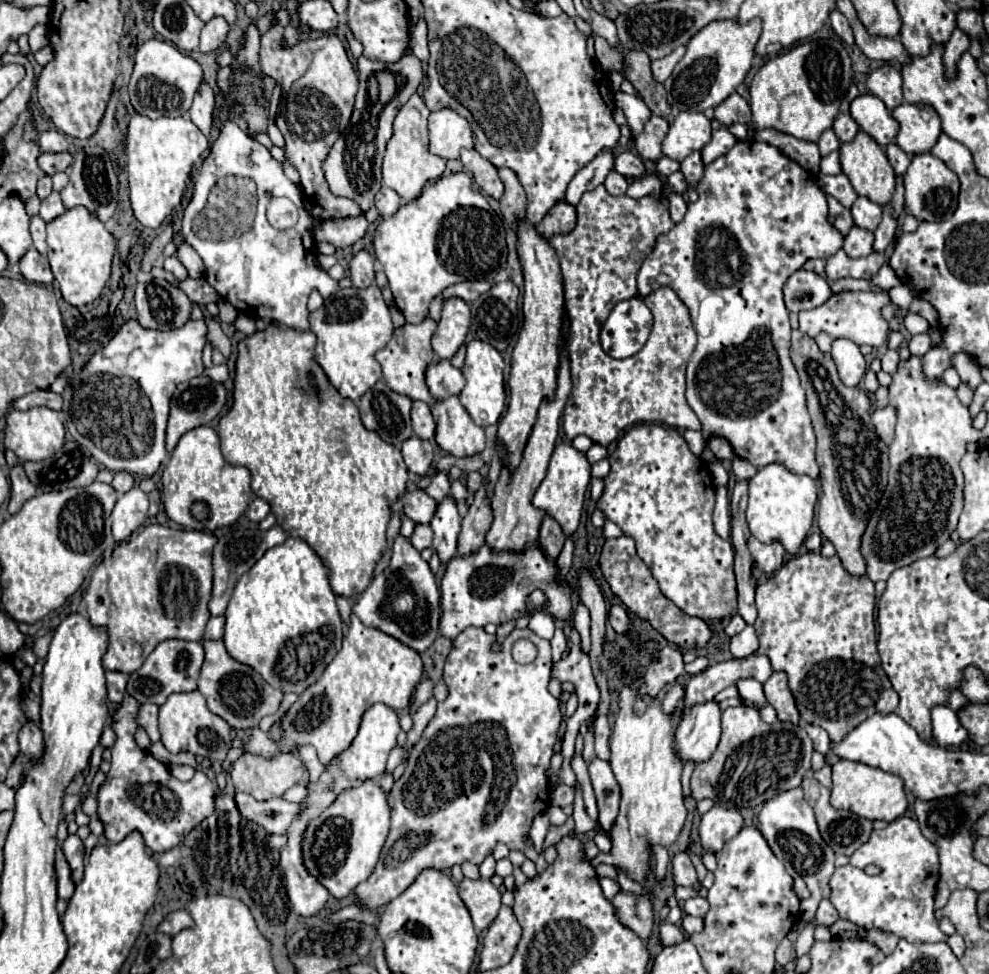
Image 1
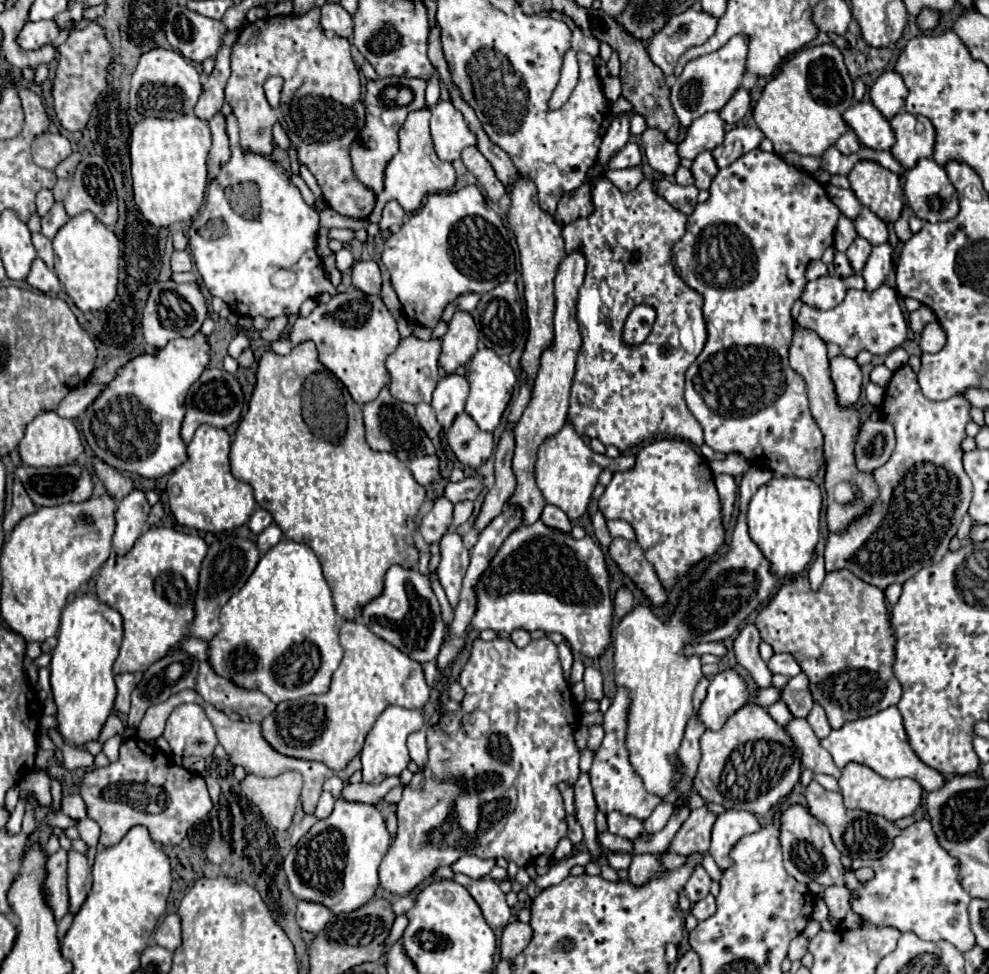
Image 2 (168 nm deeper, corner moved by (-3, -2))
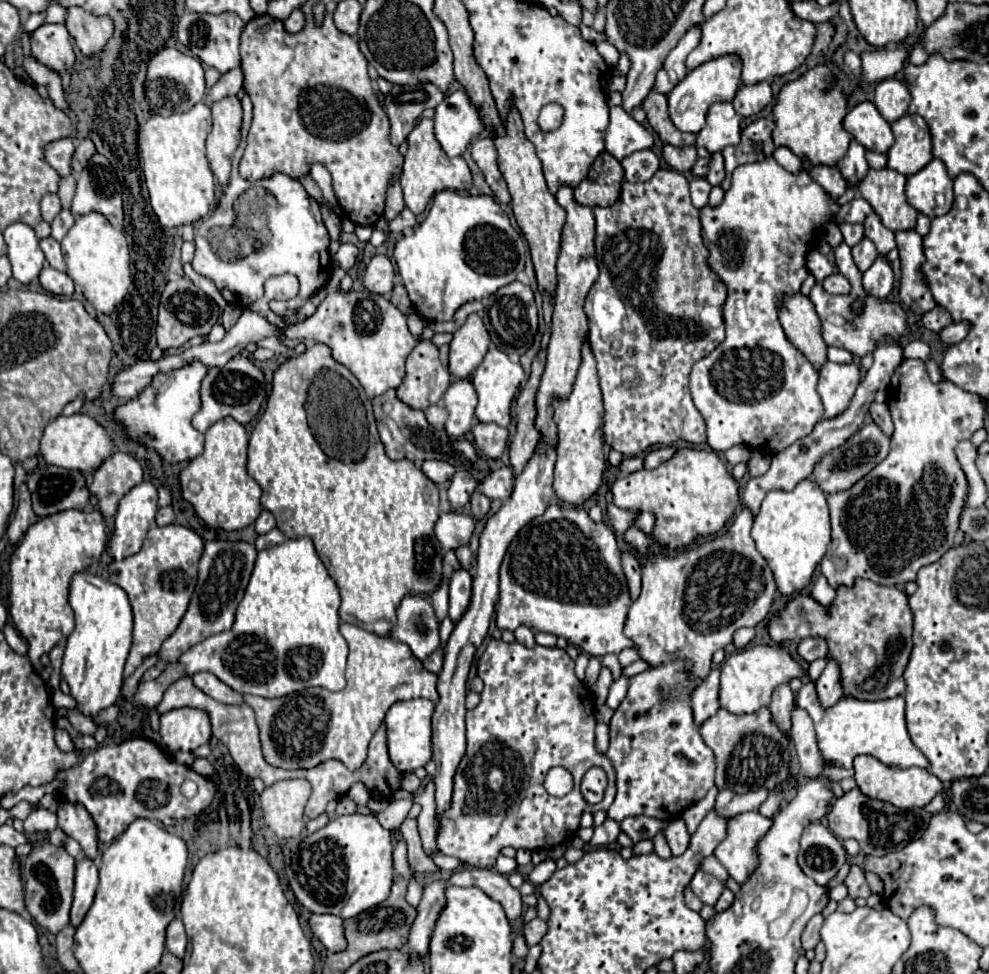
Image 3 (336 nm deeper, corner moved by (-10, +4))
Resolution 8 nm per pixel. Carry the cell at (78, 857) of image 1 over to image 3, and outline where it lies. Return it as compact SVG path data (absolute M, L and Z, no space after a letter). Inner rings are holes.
M83 857L77 861L77 873L75 873L75 897L73 897L73 907L71 907L71 925L79 927L83 917L87 915L89 907L93 905L95 891L99 885L97 877L97 867L91 859Z

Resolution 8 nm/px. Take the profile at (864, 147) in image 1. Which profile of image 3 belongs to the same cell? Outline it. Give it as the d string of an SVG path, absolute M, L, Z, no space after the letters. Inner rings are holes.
M869 169L859 185L859 193L879 215L881 223L891 231L915 229L917 209L905 199L905 177L893 169Z

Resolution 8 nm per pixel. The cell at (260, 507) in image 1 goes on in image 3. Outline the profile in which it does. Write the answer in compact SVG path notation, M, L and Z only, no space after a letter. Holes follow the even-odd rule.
M261 511L261 515L259 515L257 521L255 521L255 531L257 531L257 535L269 533L273 527L275 527L275 517L273 517L269 511Z

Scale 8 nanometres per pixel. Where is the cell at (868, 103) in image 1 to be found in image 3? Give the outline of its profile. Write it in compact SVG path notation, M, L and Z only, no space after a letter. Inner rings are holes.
M869 101L855 105L843 119L843 129L865 149L887 153L893 145L891 125L881 117L877 107Z

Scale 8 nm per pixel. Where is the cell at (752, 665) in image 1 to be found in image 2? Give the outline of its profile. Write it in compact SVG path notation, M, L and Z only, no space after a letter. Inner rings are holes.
M790 653L772 655L770 661L768 661L768 669L772 671L772 675L780 673L780 675L786 675L786 677L794 677L794 675L798 675L802 671L800 665L796 663L796 659Z

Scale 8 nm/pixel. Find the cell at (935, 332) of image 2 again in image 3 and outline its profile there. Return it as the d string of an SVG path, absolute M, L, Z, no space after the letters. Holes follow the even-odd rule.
M959 321L959 323L947 325L939 335L947 345L955 345L955 343L959 343L959 341L963 341L967 337L969 329L971 329L971 325L967 325L967 321Z

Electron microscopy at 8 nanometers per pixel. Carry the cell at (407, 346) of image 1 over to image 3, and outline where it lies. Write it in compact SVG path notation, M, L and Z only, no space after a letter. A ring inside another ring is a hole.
M419 339L407 357L407 375L403 385L397 389L397 397L409 407L425 411L427 405L441 401L451 379L451 373L439 361L437 345Z

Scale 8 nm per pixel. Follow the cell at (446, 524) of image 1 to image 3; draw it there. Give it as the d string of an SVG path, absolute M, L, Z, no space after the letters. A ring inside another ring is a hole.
M459 569L453 573L449 583L449 619L457 625L471 603L471 575L467 569Z

